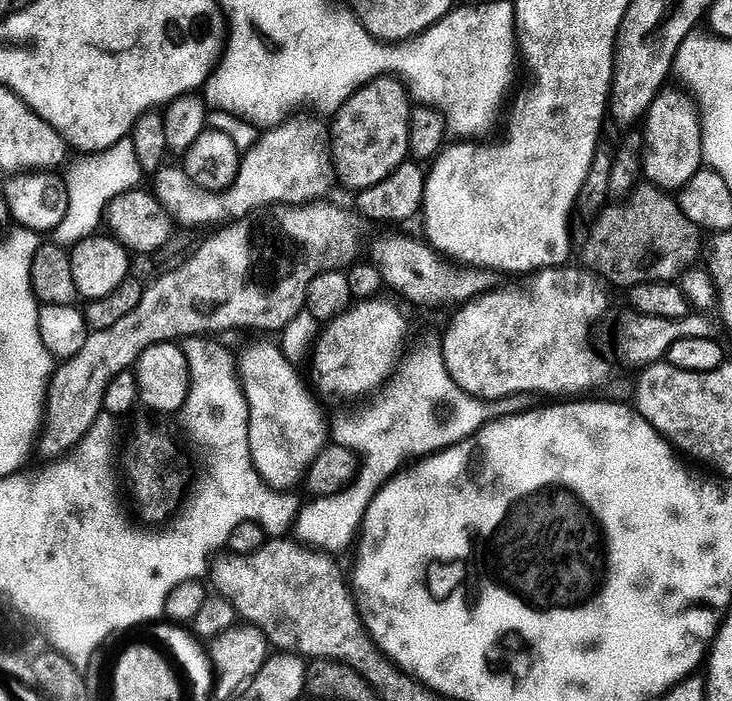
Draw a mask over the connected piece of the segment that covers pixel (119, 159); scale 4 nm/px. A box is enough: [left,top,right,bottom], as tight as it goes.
[54,138,142,246]

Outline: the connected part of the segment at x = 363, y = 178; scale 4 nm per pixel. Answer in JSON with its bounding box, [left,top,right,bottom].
[330,83,406,190]

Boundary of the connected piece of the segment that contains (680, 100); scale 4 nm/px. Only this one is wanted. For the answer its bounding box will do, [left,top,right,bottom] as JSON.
[642,90,704,194]

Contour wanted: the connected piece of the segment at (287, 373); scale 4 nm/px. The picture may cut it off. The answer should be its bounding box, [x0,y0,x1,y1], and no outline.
[238,360,330,491]

